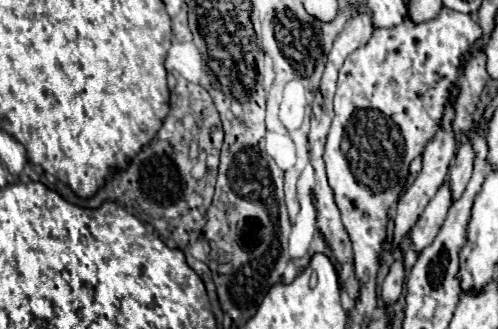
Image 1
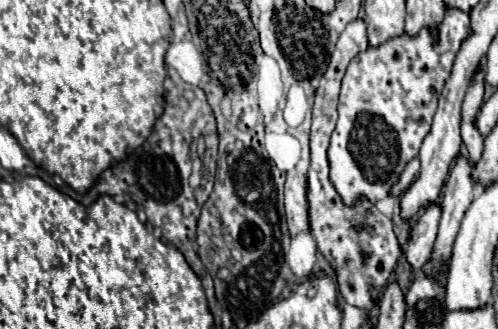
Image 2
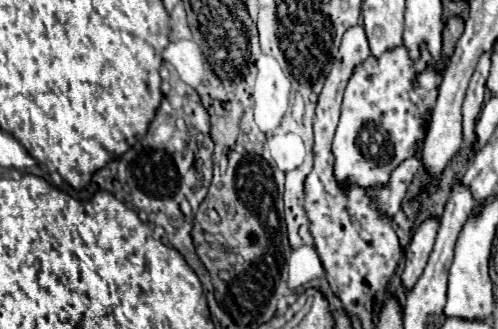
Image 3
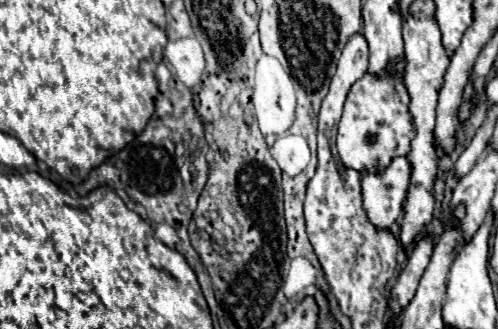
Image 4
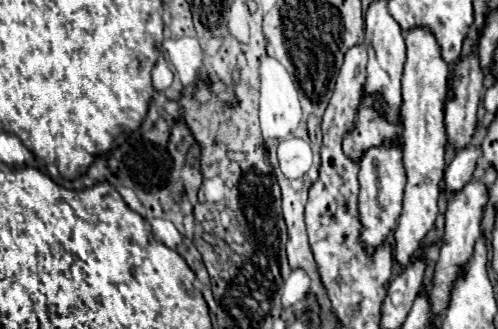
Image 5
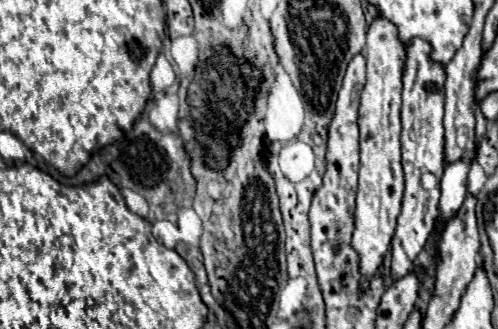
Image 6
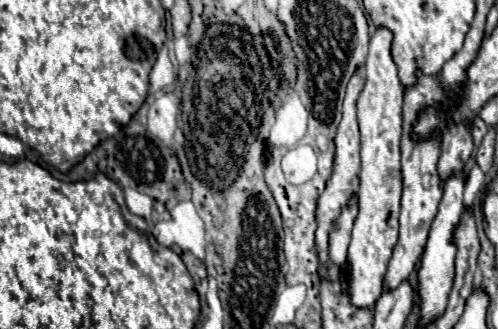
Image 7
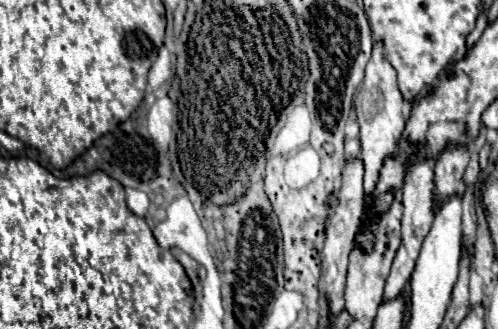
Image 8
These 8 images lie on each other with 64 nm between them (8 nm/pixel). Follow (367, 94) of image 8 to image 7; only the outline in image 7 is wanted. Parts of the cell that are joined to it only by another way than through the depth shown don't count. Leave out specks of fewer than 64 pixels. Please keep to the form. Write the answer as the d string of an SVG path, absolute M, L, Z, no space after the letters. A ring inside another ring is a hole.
M382 28L376 30L370 38L370 52L364 66L364 88L358 96L358 124L362 136L362 170L360 170L360 188L358 188L358 202L360 212L354 222L352 242L348 248L348 264L350 264L350 280L348 280L348 294L352 306L356 308L374 308L376 300L382 296L382 284L388 268L388 260L392 258L392 248L396 246L398 236L398 216L400 216L400 194L402 194L402 176L400 176L400 138L402 138L402 98L404 88L400 86L396 64L390 56L390 30Z

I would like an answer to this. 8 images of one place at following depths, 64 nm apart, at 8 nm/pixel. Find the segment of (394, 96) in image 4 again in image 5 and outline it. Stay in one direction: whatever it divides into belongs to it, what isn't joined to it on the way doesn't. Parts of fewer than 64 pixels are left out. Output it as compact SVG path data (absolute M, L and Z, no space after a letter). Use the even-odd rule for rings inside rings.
M362 96L356 128L354 128L354 132L346 134L346 138L344 138L344 152L354 160L360 160L360 156L366 148L380 146L382 142L400 138L400 134L402 134L402 124L400 122L388 124L386 120L382 120L374 106L374 98Z

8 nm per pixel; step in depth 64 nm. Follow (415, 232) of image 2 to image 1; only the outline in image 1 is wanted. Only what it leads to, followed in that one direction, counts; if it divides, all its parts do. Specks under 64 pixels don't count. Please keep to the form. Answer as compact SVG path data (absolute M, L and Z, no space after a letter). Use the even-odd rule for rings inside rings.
M444 184L438 190L438 194L430 200L426 210L420 214L414 228L410 230L410 240L412 240L416 256L420 256L420 252L428 248L428 244L432 244L432 240L436 238L436 232L440 230L448 214L448 206L450 206L450 188Z

